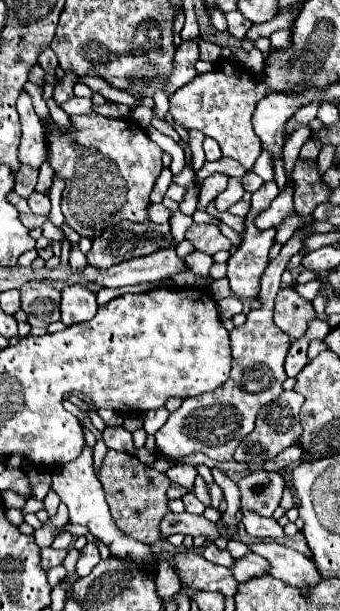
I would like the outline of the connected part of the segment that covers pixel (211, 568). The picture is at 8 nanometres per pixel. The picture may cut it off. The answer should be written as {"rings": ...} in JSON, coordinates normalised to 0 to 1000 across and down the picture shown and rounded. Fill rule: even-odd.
{"rings":[[[574,902],[515,908],[509,921],[538,961],[568,961],[579,967],[644,967],[656,974],[691,974],[697,967],[703,954],[668,928],[626,925]]]}

